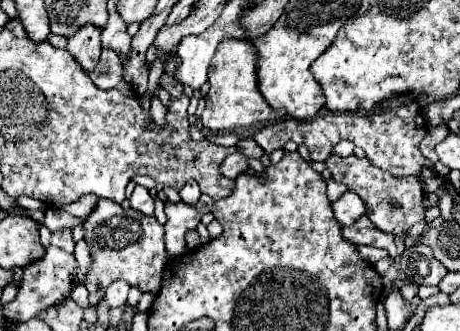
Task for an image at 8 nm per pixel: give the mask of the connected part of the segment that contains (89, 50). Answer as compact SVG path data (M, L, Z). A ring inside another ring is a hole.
M86 25L68 39L66 49L84 67L84 71L92 71L98 63L98 57L102 53L100 33L102 33L102 29L98 29L96 25Z

